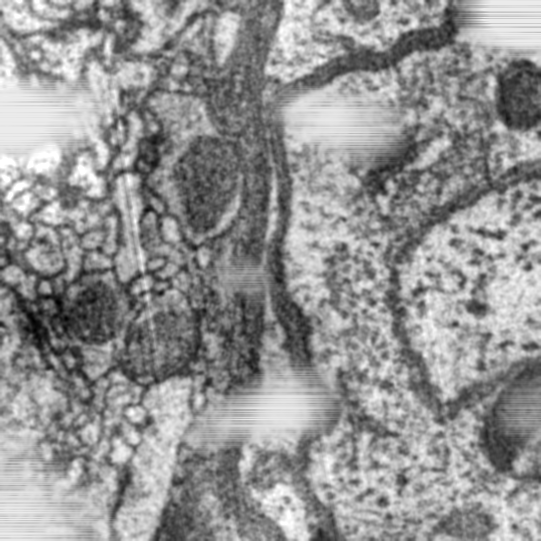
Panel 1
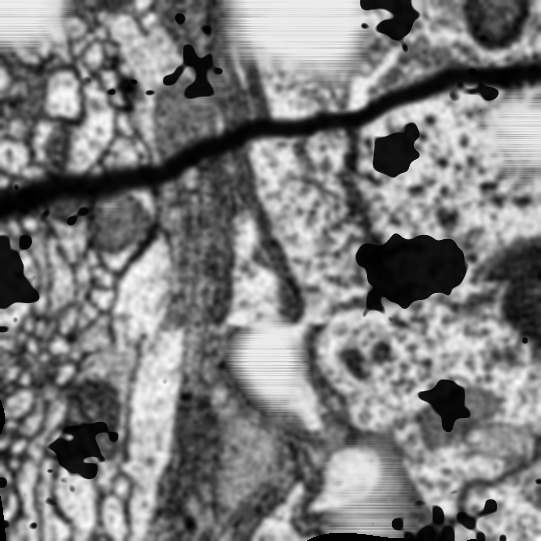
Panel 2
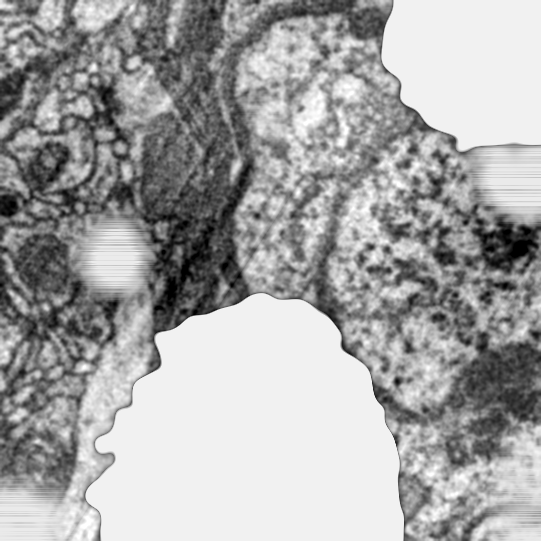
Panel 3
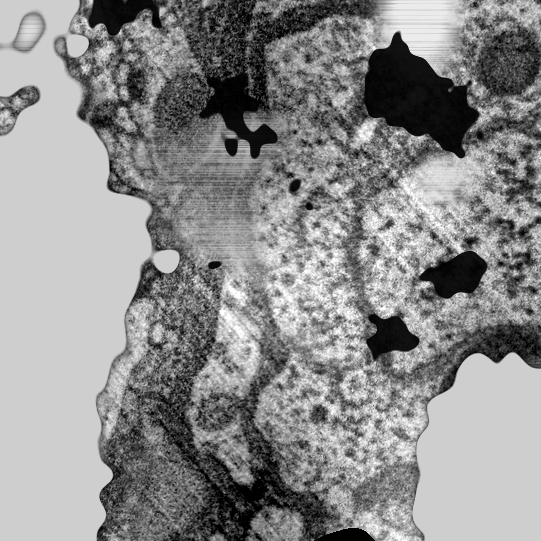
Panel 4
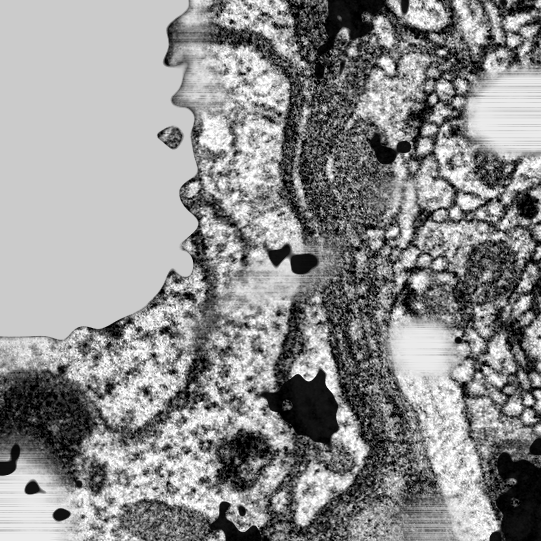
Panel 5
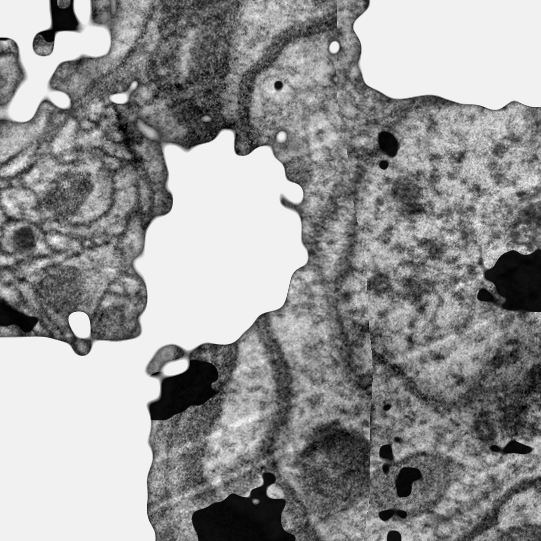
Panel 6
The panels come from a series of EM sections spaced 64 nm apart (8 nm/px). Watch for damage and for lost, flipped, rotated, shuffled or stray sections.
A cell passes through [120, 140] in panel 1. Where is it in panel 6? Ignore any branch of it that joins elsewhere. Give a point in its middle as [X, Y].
[93, 110]

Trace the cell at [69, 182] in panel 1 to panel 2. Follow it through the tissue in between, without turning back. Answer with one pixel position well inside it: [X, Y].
[63, 98]

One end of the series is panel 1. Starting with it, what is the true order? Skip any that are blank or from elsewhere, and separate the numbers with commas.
1, 4, 2, 5, 3, 6

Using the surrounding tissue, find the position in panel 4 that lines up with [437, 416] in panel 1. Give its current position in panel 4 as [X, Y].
[394, 370]

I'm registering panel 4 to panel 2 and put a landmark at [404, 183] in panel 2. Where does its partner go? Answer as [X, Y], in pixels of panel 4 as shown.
[396, 258]

